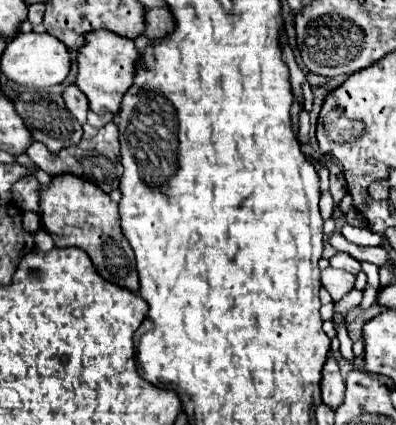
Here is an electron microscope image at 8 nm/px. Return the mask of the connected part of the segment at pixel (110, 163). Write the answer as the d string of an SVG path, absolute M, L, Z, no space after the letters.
M109 122L109 124L105 124L99 130L91 128L89 124L85 124L83 138L81 138L79 146L69 146L69 148L63 148L59 152L51 152L41 142L33 142L27 148L27 154L29 154L29 158L33 160L33 164L37 168L45 170L51 176L69 172L69 174L75 174L75 176L85 178L89 182L95 182L105 192L111 192L111 190L117 188L119 176L121 176L121 166L119 166L119 138L117 136L119 136L119 132L117 132L115 122Z

